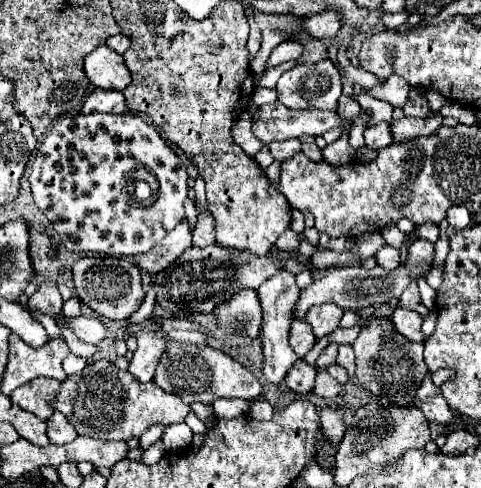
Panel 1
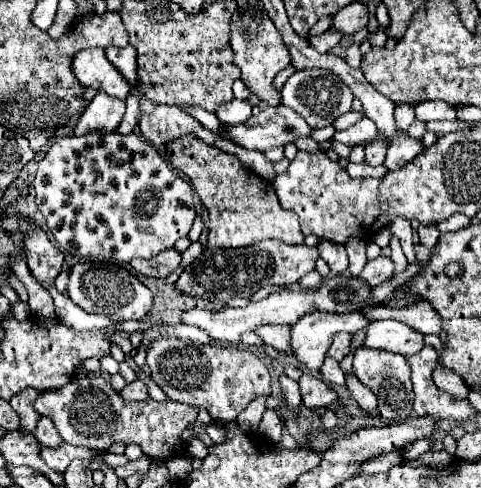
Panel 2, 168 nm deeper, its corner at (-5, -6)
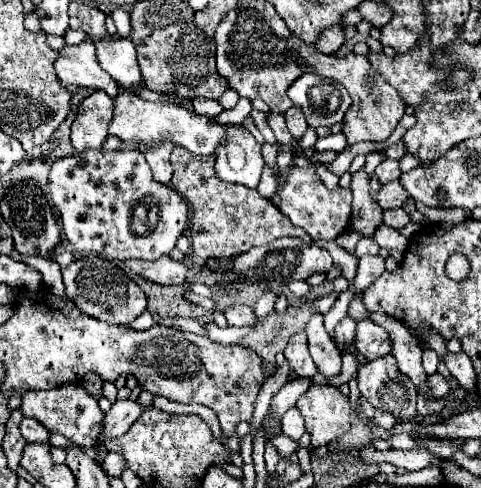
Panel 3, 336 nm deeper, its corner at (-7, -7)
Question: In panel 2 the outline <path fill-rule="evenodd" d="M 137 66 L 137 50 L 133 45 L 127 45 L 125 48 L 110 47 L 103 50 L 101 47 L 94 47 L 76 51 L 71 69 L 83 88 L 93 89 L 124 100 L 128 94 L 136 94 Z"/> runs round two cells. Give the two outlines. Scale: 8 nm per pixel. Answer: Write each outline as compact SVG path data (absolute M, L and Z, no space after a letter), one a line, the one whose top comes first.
M127 45L125 48L110 47L105 50L106 59L111 62L113 67L121 73L126 84L129 84L128 94L136 94L138 85L137 75L137 50L133 45Z
M101 47L76 51L71 69L83 88L103 92L120 100L128 97L129 84L106 59L105 50Z

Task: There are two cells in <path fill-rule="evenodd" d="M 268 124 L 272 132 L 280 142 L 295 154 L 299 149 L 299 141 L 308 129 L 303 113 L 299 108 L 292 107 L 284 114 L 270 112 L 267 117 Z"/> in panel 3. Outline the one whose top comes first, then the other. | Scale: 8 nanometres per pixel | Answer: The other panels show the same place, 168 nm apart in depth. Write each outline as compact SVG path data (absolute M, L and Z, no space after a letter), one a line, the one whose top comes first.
M292 107L284 113L285 122L287 125L288 132L292 136L302 138L308 129L308 124L305 121L303 113L299 111L299 108Z
M270 112L267 120L270 129L274 132L274 135L276 136L277 141L280 142L281 146L288 146L295 154L299 149L300 138L292 136L292 134L288 132L284 114Z

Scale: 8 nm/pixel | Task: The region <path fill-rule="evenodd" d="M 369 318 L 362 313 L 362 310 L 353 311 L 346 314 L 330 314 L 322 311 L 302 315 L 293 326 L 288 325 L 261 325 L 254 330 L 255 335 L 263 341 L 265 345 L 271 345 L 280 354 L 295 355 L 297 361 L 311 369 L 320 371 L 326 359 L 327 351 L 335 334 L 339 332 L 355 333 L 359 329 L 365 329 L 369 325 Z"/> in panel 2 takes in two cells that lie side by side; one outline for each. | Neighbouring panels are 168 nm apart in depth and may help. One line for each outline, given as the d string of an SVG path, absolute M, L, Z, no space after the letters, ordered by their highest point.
M362 310L353 311L346 314L330 314L322 311L302 315L297 323L291 326L290 346L293 350L293 356L297 361L311 369L311 371L320 371L320 368L326 359L327 351L335 334L339 332L355 333L359 329L365 329L369 325L369 318L362 313Z
M261 325L256 327L254 332L265 345L271 345L271 347L280 352L280 354L293 354L293 350L290 346L291 326Z

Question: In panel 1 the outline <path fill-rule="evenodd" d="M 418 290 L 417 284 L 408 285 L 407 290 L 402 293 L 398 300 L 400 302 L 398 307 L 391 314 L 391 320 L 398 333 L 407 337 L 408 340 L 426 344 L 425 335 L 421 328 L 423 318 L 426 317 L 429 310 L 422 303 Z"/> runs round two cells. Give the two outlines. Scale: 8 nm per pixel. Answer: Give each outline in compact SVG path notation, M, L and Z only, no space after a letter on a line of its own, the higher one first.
M412 283L411 285L408 285L407 290L402 293L398 300L400 302L398 303L398 306L412 309L412 311L417 311L424 318L428 314L429 310L424 306L424 303L422 303L423 301L420 297L421 294L418 290L419 287L417 284Z
M398 306L391 314L391 320L398 333L407 337L408 340L426 344L424 332L421 330L423 317L420 313Z

